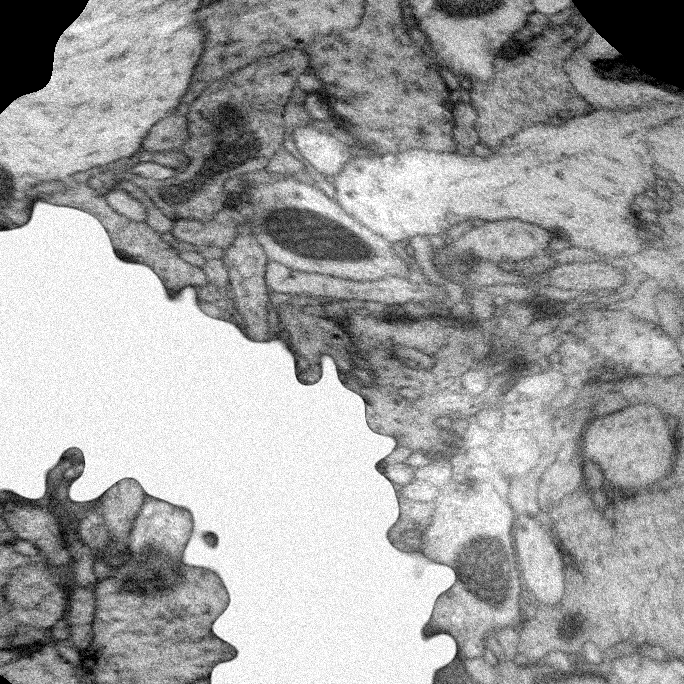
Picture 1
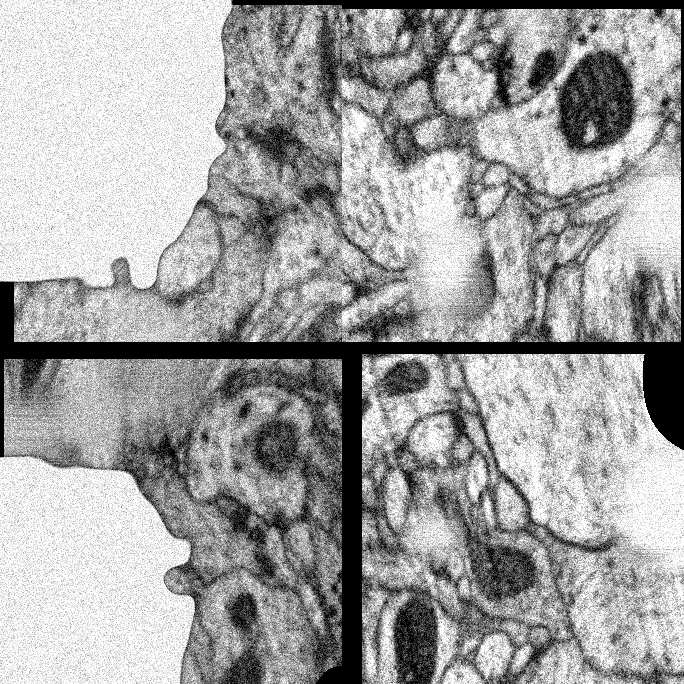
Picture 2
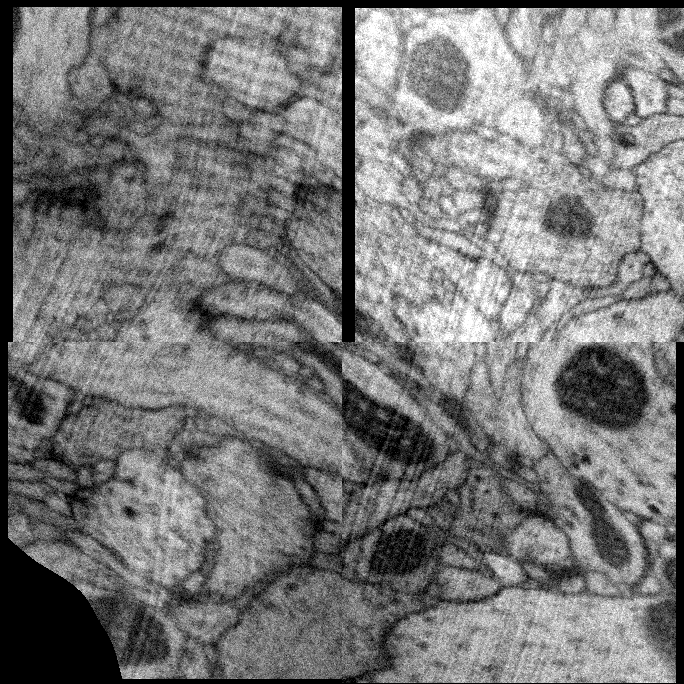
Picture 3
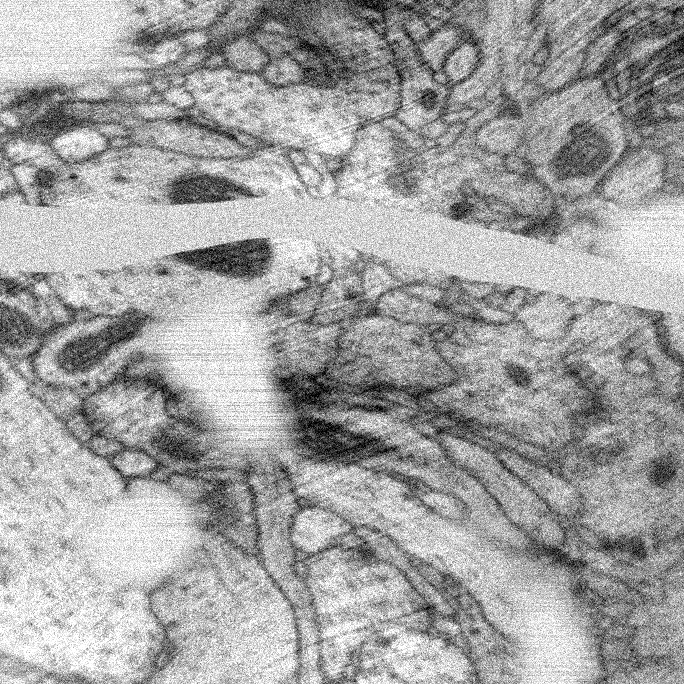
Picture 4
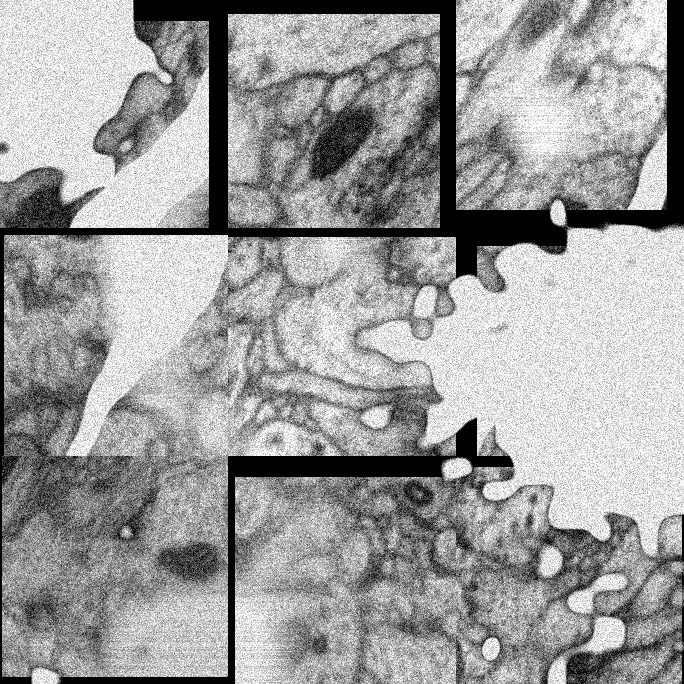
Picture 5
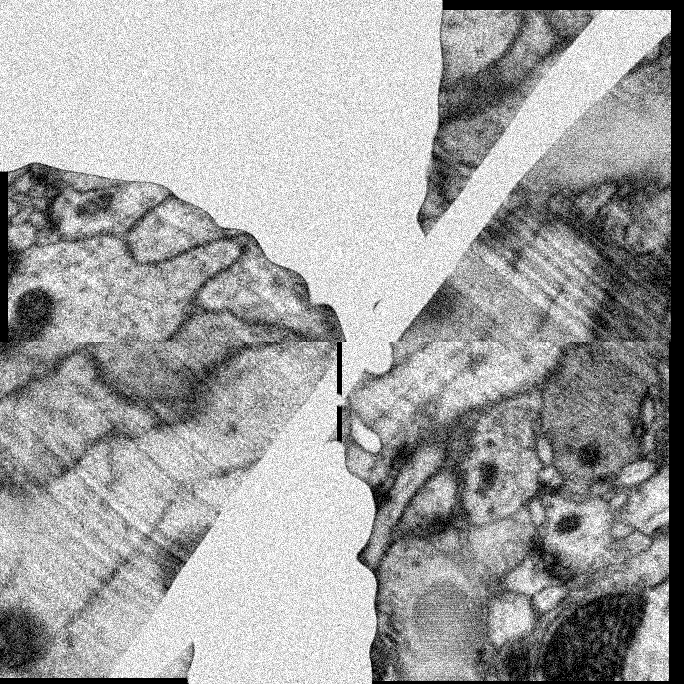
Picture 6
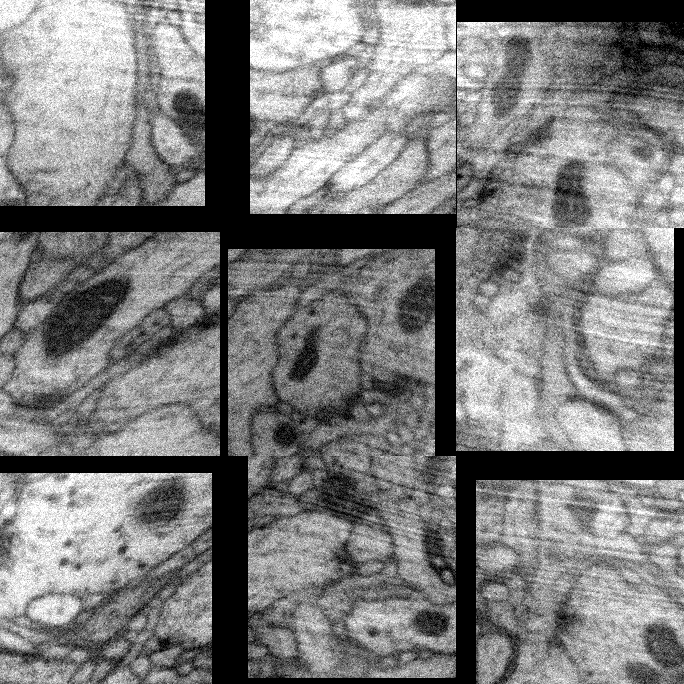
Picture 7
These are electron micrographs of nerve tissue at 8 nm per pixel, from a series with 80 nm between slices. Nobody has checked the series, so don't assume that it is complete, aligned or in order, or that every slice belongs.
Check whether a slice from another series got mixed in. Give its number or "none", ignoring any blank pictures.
6

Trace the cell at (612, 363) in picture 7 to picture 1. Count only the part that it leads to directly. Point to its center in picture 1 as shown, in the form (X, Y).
(633, 443)

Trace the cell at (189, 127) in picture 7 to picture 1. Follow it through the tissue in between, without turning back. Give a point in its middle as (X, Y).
(387, 90)

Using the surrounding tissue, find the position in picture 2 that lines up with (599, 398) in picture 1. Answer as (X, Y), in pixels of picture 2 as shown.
(237, 214)

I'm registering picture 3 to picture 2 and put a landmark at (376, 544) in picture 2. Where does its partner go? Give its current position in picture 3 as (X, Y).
(489, 453)

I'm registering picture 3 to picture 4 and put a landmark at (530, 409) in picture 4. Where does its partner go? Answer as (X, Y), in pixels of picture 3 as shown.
(331, 245)

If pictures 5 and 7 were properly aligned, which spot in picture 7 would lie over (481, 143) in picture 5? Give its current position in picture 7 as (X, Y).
(396, 201)

